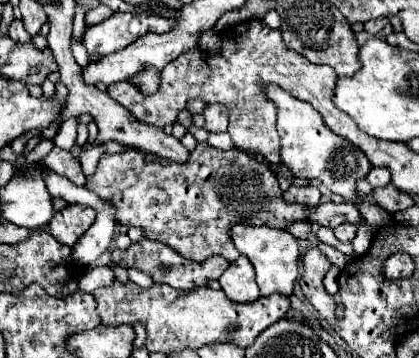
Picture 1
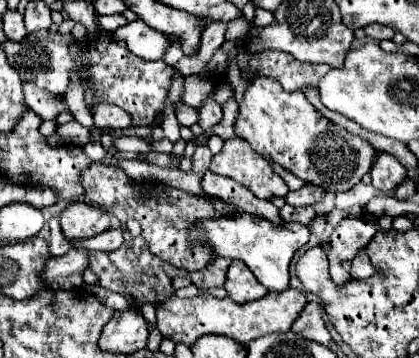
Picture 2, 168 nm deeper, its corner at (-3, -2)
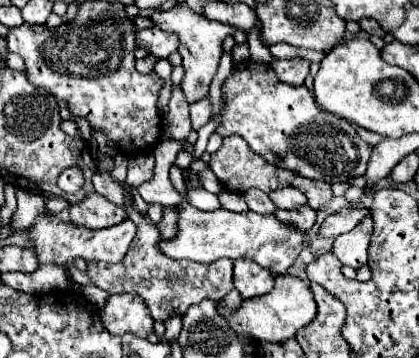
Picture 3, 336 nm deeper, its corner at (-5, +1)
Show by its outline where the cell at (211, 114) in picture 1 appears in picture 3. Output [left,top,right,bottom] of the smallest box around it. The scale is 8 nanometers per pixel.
[190,97,212,129]

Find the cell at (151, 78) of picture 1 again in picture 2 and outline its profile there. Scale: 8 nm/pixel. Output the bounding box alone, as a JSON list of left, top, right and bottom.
[2,24,174,126]

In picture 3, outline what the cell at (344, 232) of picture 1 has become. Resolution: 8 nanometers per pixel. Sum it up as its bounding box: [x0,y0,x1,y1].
[332,217,372,267]

